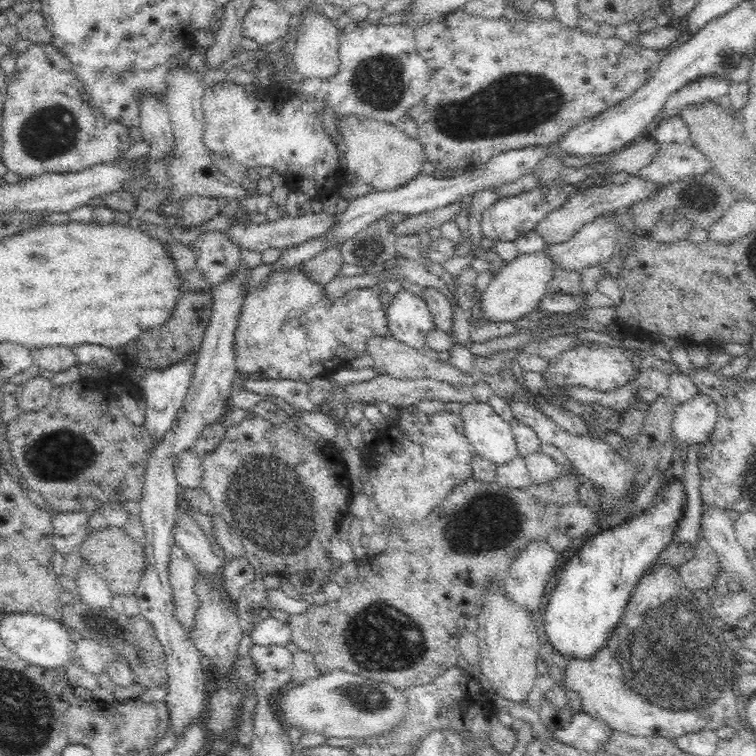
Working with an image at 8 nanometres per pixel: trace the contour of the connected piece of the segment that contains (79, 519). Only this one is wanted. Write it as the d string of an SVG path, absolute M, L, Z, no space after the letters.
M82 511L55 513L52 512L52 545L54 552L64 555L78 550L81 542L87 537L89 529L88 513Z

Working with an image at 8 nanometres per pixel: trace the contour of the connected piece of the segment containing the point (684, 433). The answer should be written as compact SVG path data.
M698 393L688 402L678 404L673 416L673 434L680 443L699 447L710 440L717 418L714 399Z

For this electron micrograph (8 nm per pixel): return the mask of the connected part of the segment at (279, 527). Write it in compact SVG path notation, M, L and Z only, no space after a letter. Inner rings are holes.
M257 414L245 417L238 424L227 426L220 445L201 456L201 486L212 499L214 513L239 532L250 566L281 580L302 570L330 570L337 566L335 560L326 556L331 554L331 538L351 503L350 476L334 443L313 432L300 417L285 418L286 422L278 425Z

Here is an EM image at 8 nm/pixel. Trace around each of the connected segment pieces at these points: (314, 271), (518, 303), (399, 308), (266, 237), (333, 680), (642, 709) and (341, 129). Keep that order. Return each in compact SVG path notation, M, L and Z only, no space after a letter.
M332 248L314 255L300 267L308 279L321 285L327 285L336 275L340 273L343 263L340 248Z
M545 248L532 254L519 254L506 262L482 294L480 320L514 323L537 309L537 304L549 293L549 286L557 268L555 262L545 253Z
M400 288L387 312L389 337L426 353L427 336L435 328L425 300Z
M323 211L319 214L308 212L299 217L280 217L269 223L249 223L248 225L236 223L228 227L224 233L228 235L228 239L232 243L238 245L240 250L248 249L261 253L269 248L285 249L290 246L298 246L314 236L322 236L326 230L330 230L334 226L334 222L336 222L336 215L330 215Z
M342 669L322 672L304 682L291 683L274 698L282 727L318 733L326 738L366 738L394 728L406 718L406 699L400 689Z
M662 566L654 569L652 573L645 573L638 585L632 591L626 610L612 631L606 646L598 651L591 659L574 659L569 658L564 672L565 688L574 690L582 696L582 710L594 718L603 720L614 731L623 732L631 735L645 737L664 737L675 739L688 733L699 733L701 730L718 730L722 726L735 728L739 725L738 708L736 707L736 697L732 691L732 684L736 680L738 672L737 663L733 663L730 658L729 643L731 639L714 626L712 622L713 614L705 604L703 599L694 598L694 594L689 588L686 588L684 582L681 582L680 575L675 569Z
M353 114L336 117L335 127L344 143L346 166L358 182L370 184L374 191L388 191L404 186L422 170L422 162L425 161L422 145L417 139L408 137L399 125Z

